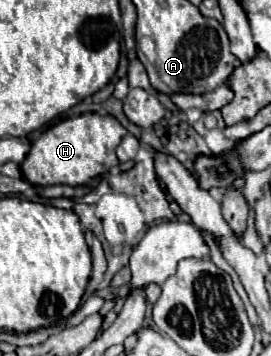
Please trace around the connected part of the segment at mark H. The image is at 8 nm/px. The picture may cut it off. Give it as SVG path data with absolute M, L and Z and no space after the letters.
M88 112L75 118L64 118L44 130L42 136L32 144L26 160L22 162L22 176L34 186L88 186L98 174L118 166L114 150L124 134L126 130L114 116Z

